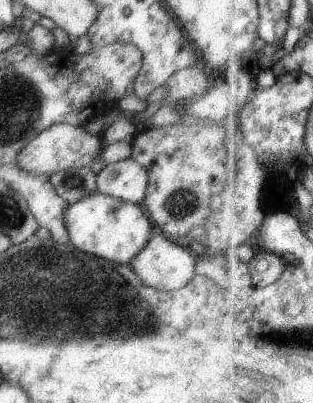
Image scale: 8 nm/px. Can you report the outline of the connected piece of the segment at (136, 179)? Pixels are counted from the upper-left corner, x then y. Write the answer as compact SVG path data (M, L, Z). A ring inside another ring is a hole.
M132 157L108 163L97 174L97 192L124 202L142 204L148 186L148 172Z

